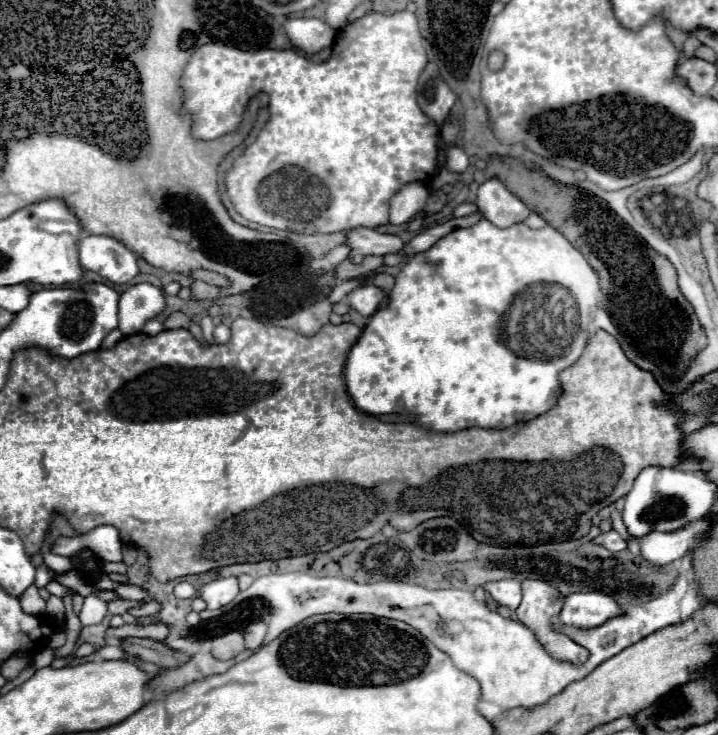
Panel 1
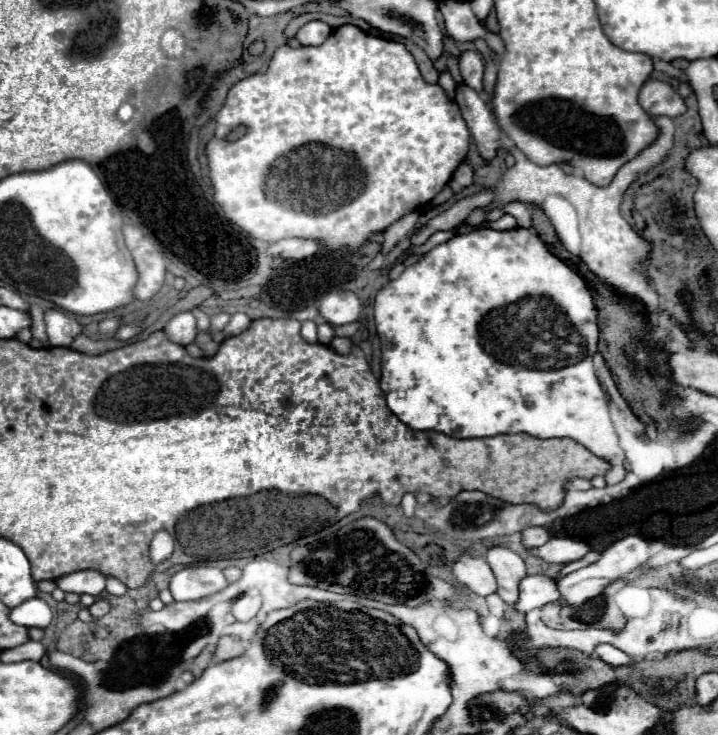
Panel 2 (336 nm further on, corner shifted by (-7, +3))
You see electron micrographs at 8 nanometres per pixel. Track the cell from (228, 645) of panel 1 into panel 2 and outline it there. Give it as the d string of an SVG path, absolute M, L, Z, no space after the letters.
M222 637L222 639L218 641L216 651L214 651L214 663L234 659L234 657L242 655L244 649L246 649L246 643L240 641L238 637Z

